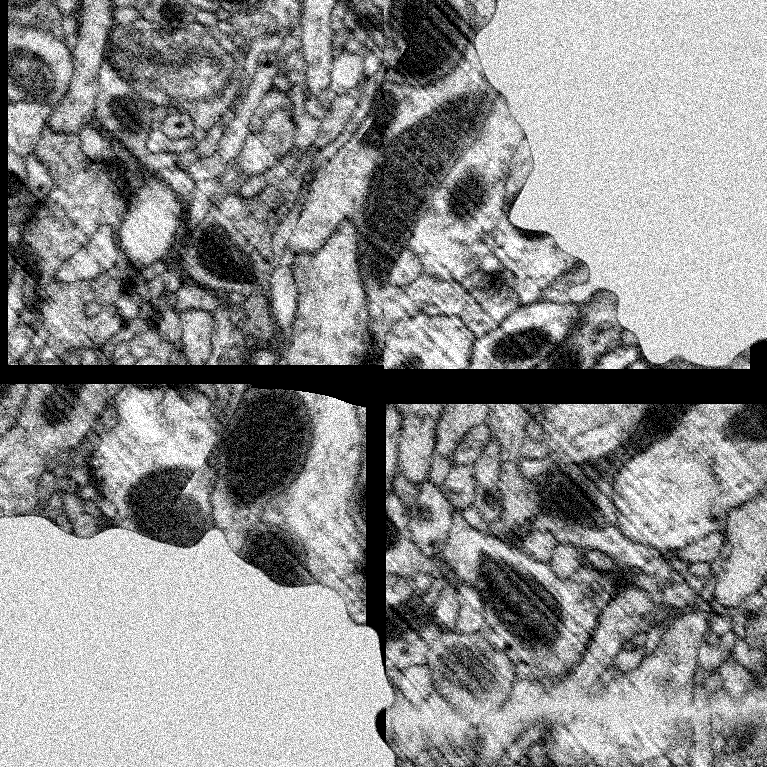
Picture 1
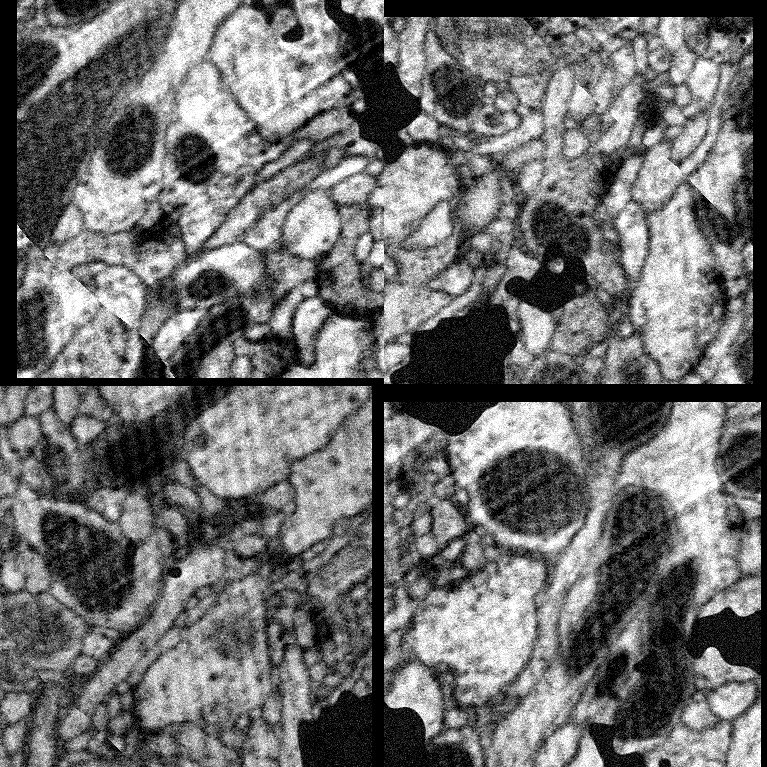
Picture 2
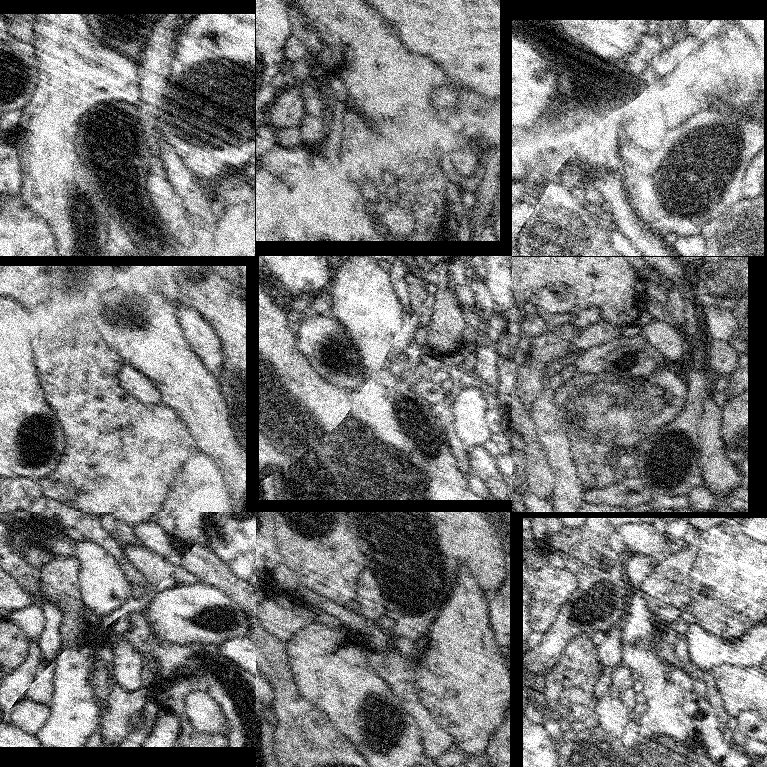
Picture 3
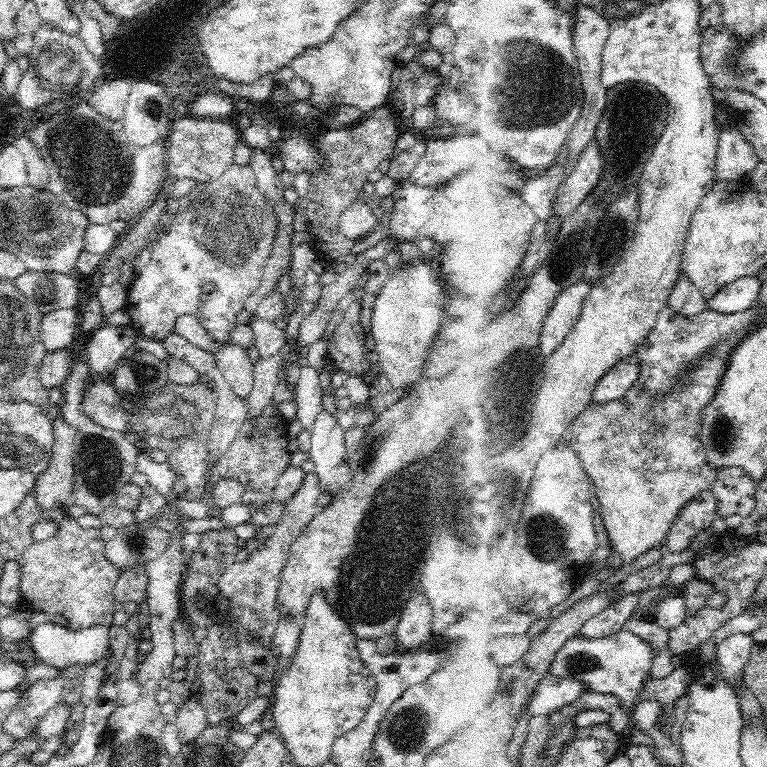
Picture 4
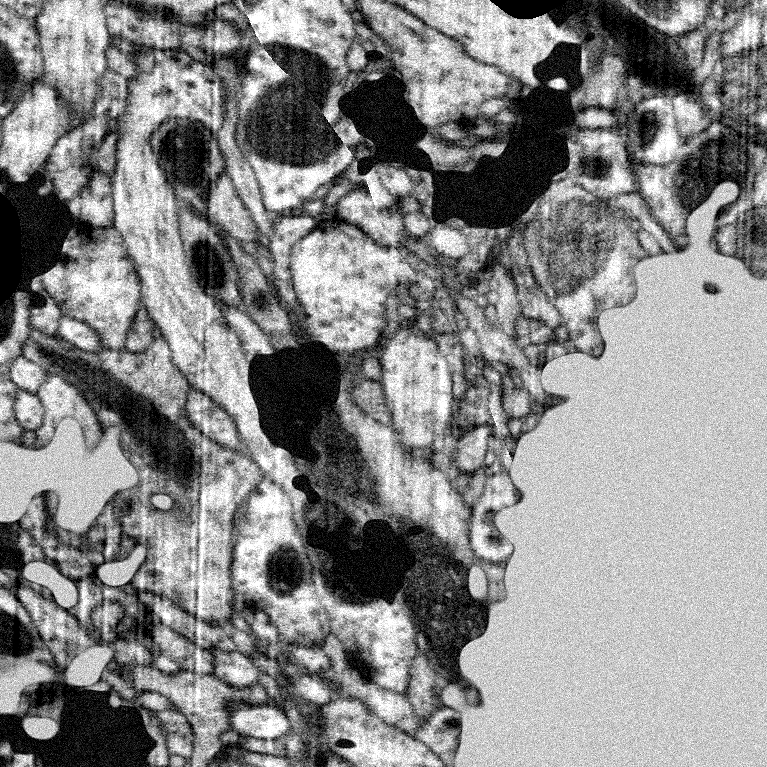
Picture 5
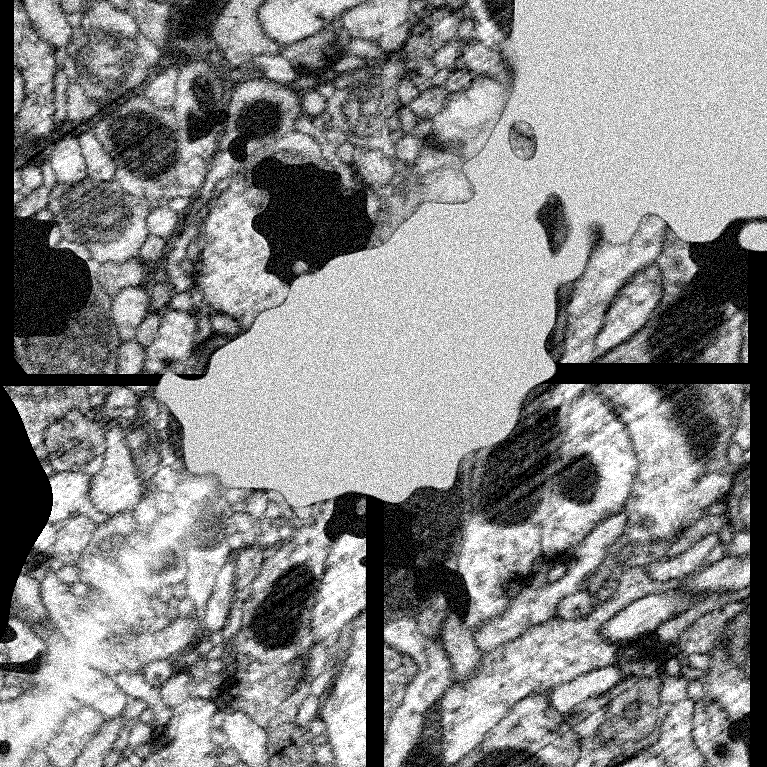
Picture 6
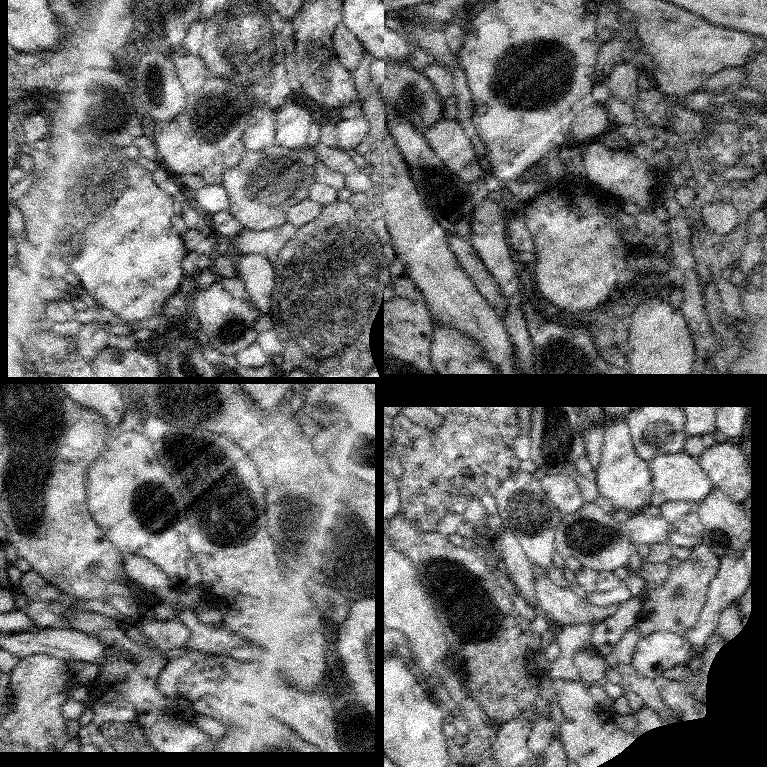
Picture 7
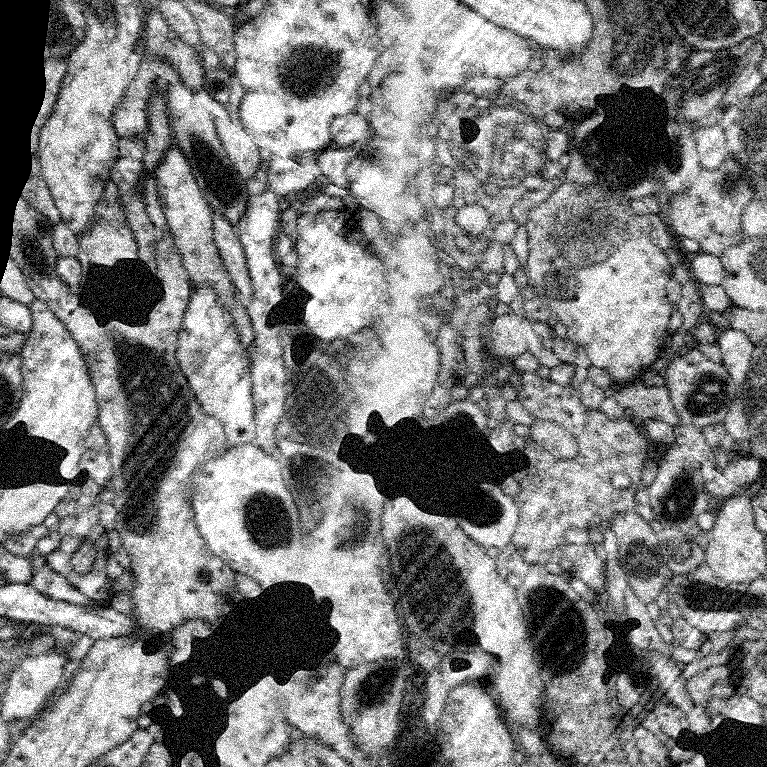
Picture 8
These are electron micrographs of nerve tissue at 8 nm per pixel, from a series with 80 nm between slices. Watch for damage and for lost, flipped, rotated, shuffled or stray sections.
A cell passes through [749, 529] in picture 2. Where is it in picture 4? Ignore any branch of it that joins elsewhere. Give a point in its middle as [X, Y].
[735, 159]

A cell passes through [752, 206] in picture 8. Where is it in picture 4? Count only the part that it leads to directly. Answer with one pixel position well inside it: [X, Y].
[36, 174]

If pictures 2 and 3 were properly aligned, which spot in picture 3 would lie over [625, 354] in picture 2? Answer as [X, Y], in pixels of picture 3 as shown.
[528, 728]

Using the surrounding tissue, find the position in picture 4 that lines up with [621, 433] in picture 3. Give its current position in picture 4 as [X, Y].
[149, 439]

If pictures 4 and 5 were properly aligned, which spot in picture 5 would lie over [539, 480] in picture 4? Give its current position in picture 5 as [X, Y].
[289, 517]

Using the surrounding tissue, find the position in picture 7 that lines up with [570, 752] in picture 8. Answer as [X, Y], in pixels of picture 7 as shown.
[496, 716]

